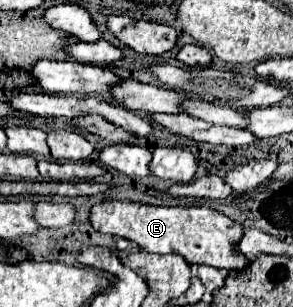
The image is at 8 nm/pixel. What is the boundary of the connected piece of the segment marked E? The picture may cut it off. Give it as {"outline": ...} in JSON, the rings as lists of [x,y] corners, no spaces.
{"outline":[[[103,201],[103,203],[91,207],[89,221],[91,221],[93,229],[97,229],[99,233],[129,239],[129,241],[137,243],[141,249],[147,249],[149,253],[179,253],[191,265],[193,263],[211,265],[217,269],[231,271],[231,269],[243,269],[249,263],[245,255],[235,251],[235,245],[243,237],[243,227],[239,223],[235,223],[233,219],[229,219],[209,207],[155,207],[155,205],[145,205],[145,203],[135,203],[135,201]]]}

